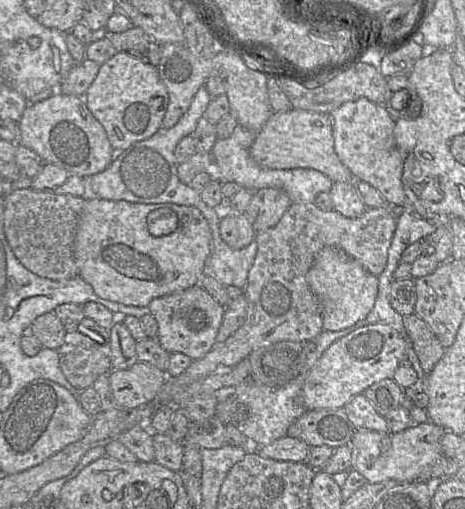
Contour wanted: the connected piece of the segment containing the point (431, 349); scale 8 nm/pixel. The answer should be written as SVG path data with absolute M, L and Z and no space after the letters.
M413 313L403 317L405 333L427 375L444 356L446 349L440 344L428 324L417 314Z

